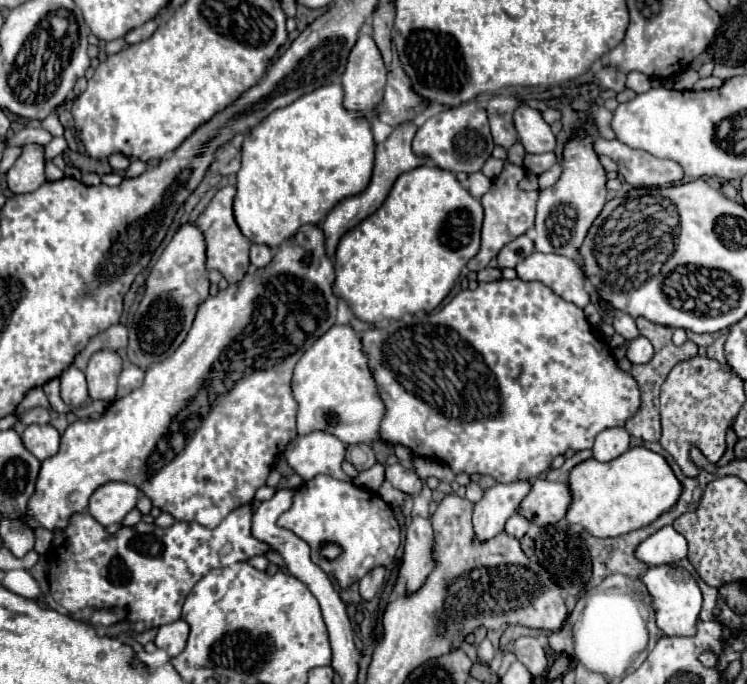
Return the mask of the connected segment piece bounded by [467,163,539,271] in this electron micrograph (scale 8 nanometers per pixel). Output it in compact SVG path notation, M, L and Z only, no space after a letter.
M505 163L503 171L499 177L493 179L491 191L487 191L481 199L483 209L485 209L485 219L483 219L483 237L481 237L481 249L479 253L467 263L471 271L485 269L493 257L503 249L503 245L511 243L515 237L527 233L527 229L533 227L535 223L535 203L539 197L539 191L521 191L519 181L525 177L525 167L523 165L513 165Z

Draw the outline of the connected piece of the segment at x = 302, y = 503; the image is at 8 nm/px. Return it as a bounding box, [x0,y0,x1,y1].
[279,475,401,589]

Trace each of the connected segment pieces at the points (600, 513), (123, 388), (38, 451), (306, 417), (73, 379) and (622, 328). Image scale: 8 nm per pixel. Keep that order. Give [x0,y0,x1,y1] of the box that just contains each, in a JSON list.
[[567,445,683,537],[117,365,143,399],[21,425,59,461],[293,325,385,443],[61,365,89,407],[613,311,639,341]]

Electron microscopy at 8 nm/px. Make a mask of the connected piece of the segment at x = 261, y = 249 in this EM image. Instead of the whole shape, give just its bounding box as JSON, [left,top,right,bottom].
[251,245,273,267]

